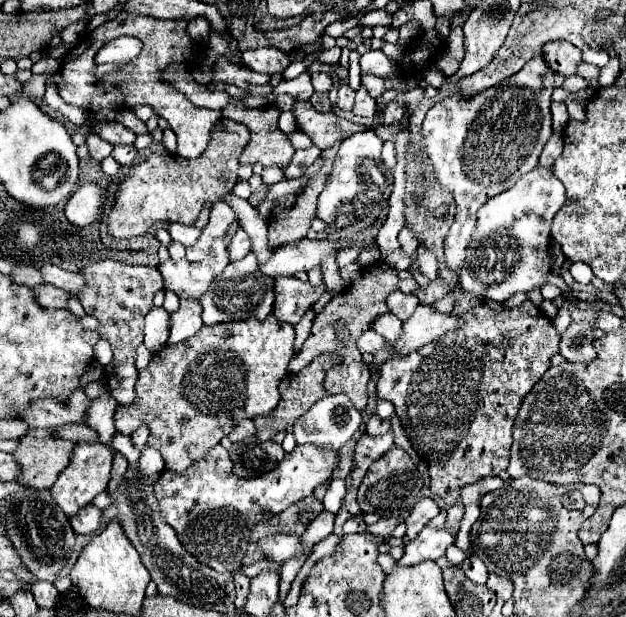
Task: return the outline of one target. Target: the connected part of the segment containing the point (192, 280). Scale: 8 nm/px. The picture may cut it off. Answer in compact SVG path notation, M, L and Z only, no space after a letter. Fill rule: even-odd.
M219 238L215 240L211 256L203 262L187 262L187 260L175 262L169 258L157 268L163 274L167 290L173 290L179 298L199 300L209 288L209 282L217 278L217 272L221 274L227 262L229 260L227 260L227 250L225 250L225 240Z

